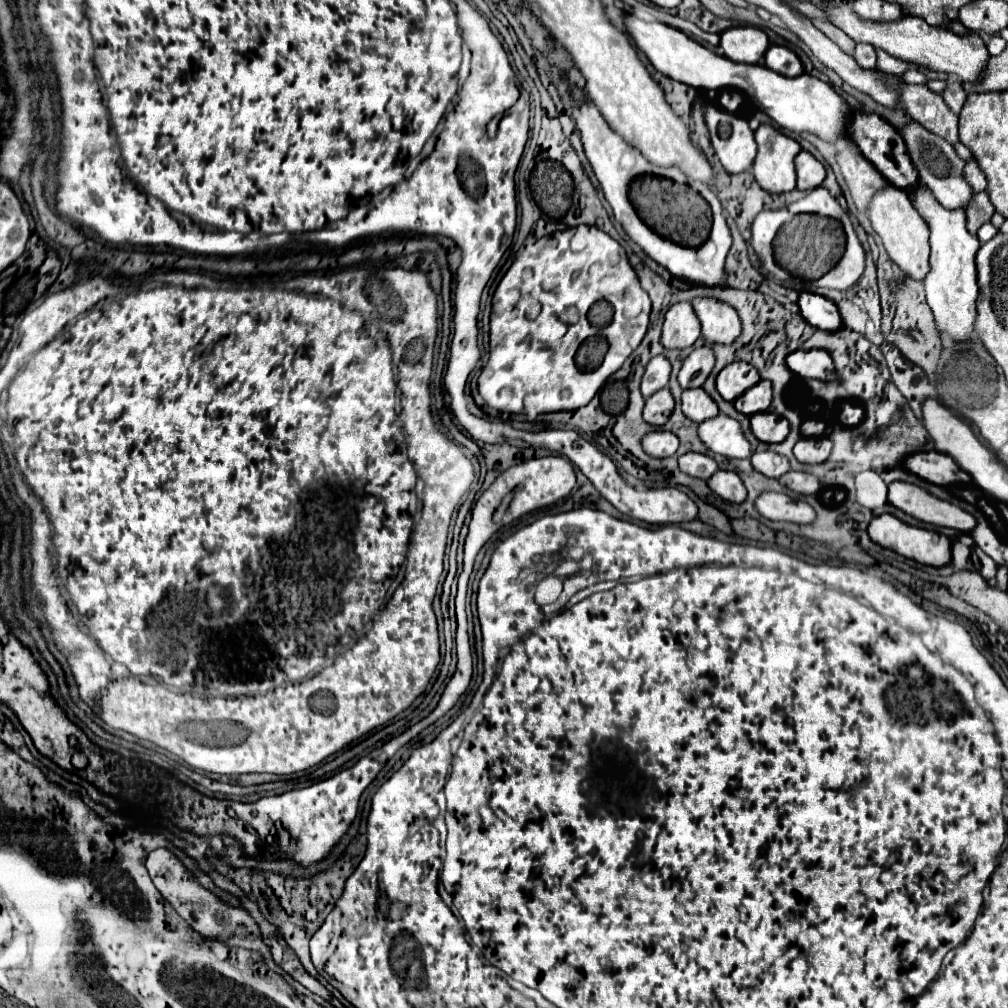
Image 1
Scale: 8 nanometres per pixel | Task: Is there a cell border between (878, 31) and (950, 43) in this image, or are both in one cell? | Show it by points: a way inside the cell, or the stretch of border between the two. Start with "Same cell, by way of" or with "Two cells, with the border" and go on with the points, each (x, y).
Same cell, by way of (914, 44)

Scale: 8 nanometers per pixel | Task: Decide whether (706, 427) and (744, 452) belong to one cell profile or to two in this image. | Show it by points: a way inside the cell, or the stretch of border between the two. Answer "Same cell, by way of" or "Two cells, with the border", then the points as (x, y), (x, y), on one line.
Same cell, by way of (724, 440)

